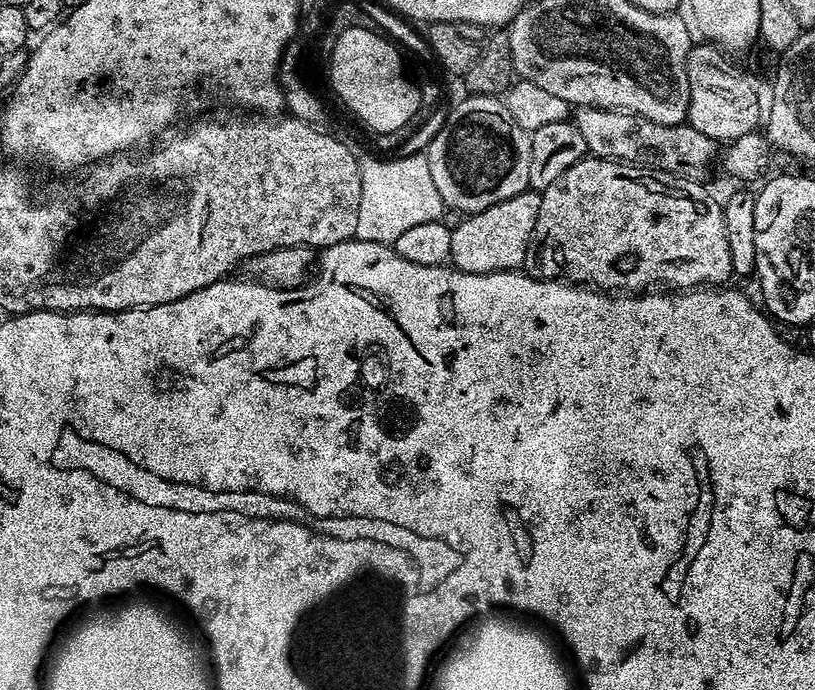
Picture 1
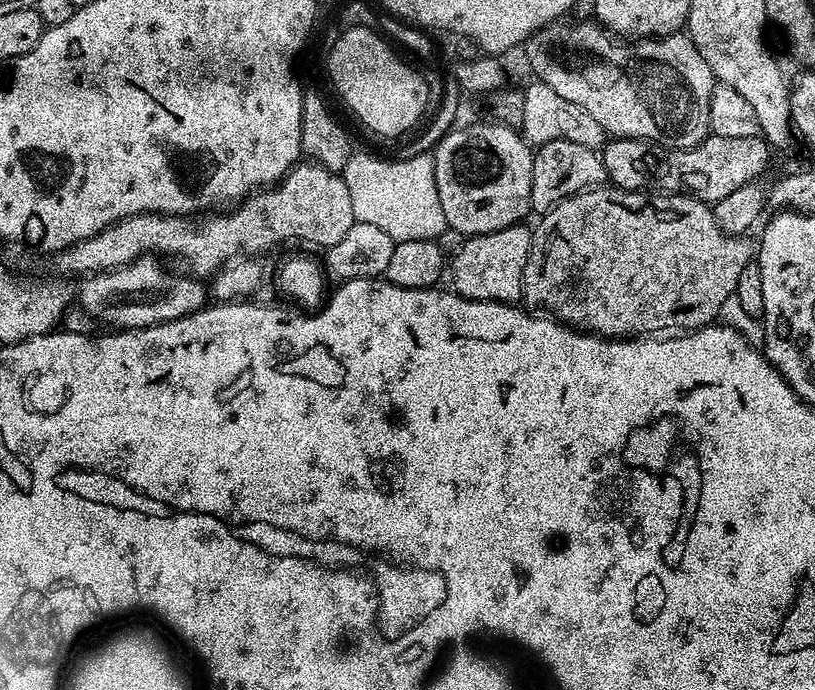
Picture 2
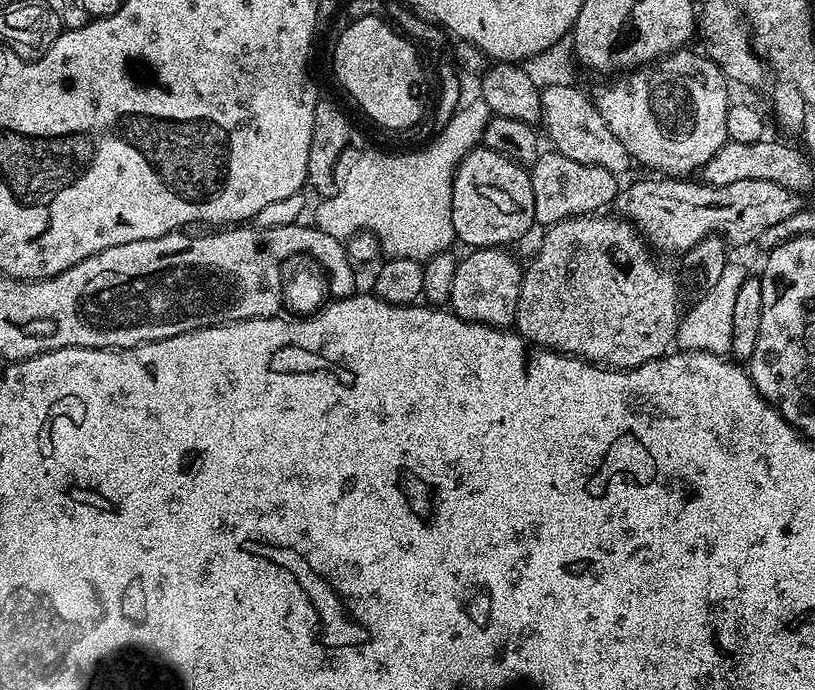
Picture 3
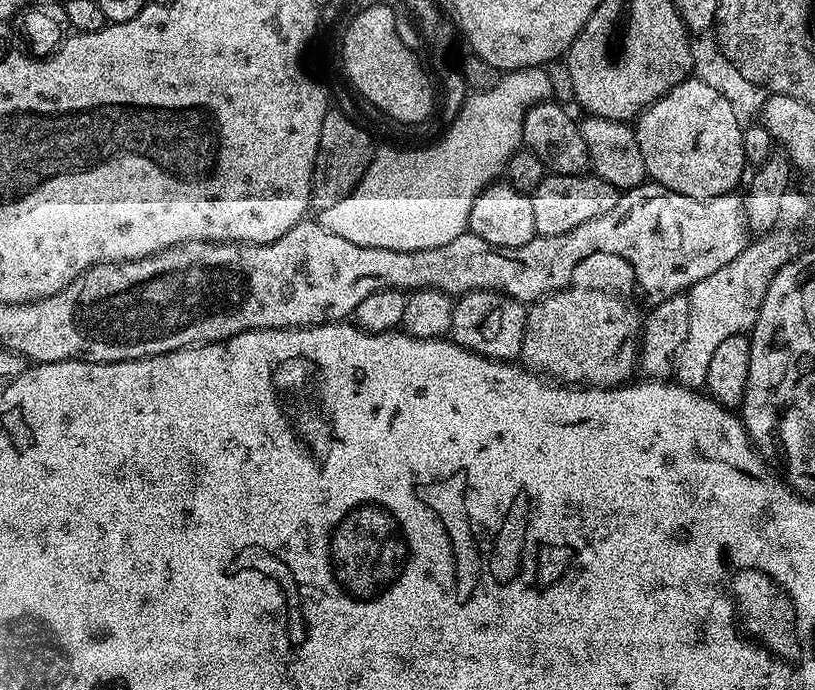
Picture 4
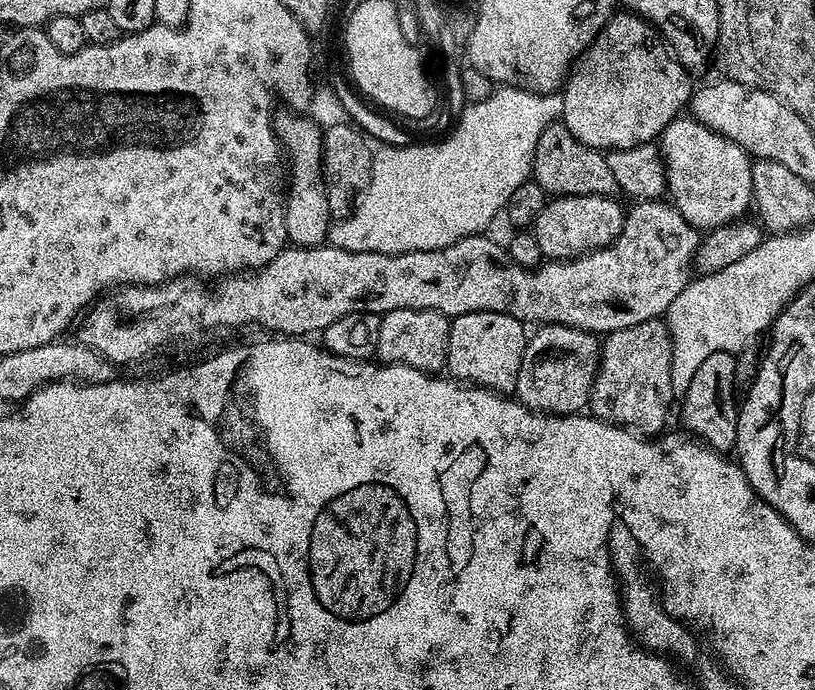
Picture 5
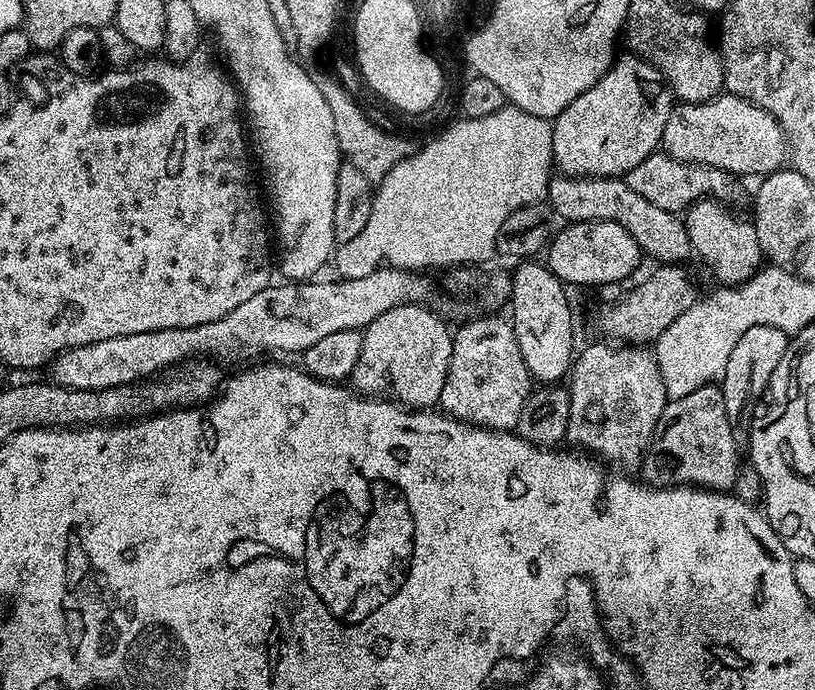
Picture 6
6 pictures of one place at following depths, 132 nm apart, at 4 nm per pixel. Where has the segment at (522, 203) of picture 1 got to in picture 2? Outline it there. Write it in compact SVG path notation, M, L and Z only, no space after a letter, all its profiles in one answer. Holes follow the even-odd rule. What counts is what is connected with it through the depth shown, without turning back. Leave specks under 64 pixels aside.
M521 222L504 230L467 237L450 260L451 287L456 293L468 300L497 300L503 304L519 301L524 295L526 258L532 245L533 229L526 225Z

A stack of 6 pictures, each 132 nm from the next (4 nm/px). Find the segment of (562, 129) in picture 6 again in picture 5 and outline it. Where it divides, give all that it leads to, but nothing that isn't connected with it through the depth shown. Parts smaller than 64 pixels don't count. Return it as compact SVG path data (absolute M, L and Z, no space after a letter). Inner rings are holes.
M616 10L568 73L562 89L562 123L587 148L626 150L630 146L651 144L663 134L671 120L677 119L689 107L694 91L692 80L693 77L668 51L667 44L650 21L627 10Z

